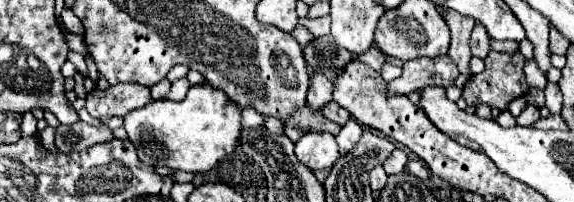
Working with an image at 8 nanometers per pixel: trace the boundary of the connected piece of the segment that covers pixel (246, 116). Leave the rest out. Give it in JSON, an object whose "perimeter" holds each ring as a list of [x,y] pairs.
{"perimeter":[[[243,108],[243,128],[259,128],[265,126],[265,120],[251,108]]]}

